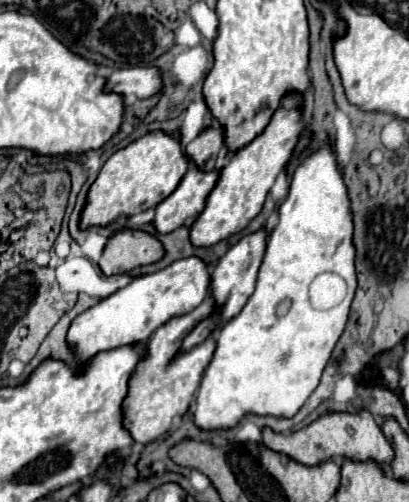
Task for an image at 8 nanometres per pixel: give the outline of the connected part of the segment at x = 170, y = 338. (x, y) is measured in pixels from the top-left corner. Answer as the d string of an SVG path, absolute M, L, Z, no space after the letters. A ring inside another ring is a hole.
M208 295L194 311L168 319L162 327L158 327L150 335L150 339L146 343L146 347L148 347L146 355L138 363L136 373L130 379L130 393L124 399L126 429L132 433L136 443L148 445L154 439L164 437L170 431L172 419L178 413L184 415L188 411L192 397L194 397L196 389L200 387L202 373L208 367L208 363L216 351L216 331L212 331L208 335L208 339L204 339L202 343L198 343L196 347L192 347L188 351L182 351L182 341L200 321L212 317L214 309L216 309L216 303L214 303L212 295Z

